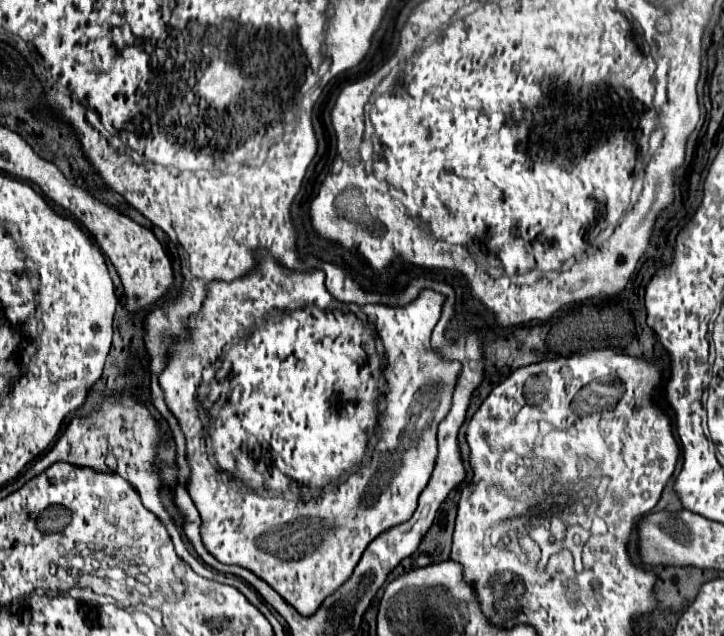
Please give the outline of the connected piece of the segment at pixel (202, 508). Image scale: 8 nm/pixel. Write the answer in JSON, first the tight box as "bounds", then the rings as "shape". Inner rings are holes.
{"bounds":[159,250,461,616],"shape":[[[259,250],[259,254],[255,254],[255,266],[251,268],[251,272],[235,282],[223,282],[223,280],[215,280],[209,282],[207,286],[207,298],[203,300],[203,306],[199,310],[197,316],[189,316],[185,326],[187,326],[187,340],[191,344],[185,342],[177,342],[175,344],[175,354],[167,354],[167,364],[163,368],[163,372],[159,374],[159,386],[163,390],[167,408],[171,408],[171,414],[177,418],[183,434],[185,434],[185,442],[187,442],[187,460],[191,466],[191,474],[187,478],[187,492],[191,494],[191,500],[195,502],[199,514],[201,514],[201,522],[203,522],[203,530],[201,530],[201,538],[203,538],[203,546],[223,564],[235,564],[235,566],[243,566],[247,570],[251,570],[255,576],[259,576],[263,582],[267,582],[279,596],[283,596],[301,616],[311,616],[315,614],[315,608],[319,608],[323,604],[323,600],[327,596],[331,596],[343,582],[347,582],[347,578],[353,574],[353,568],[357,566],[357,562],[363,556],[363,550],[369,546],[369,542],[379,536],[383,530],[389,530],[393,526],[399,526],[403,522],[407,522],[415,508],[417,508],[417,498],[423,492],[423,488],[427,486],[431,472],[435,468],[437,462],[437,426],[439,422],[447,416],[447,410],[451,410],[451,398],[453,398],[453,390],[457,384],[457,376],[461,372],[461,364],[455,362],[447,362],[447,358],[443,358],[433,346],[431,346],[431,332],[437,324],[437,318],[441,314],[441,306],[445,302],[445,296],[435,292],[435,290],[421,290],[421,294],[417,294],[417,298],[413,302],[409,302],[407,306],[383,306],[383,304],[367,304],[361,308],[353,306],[353,312],[343,314],[343,310],[327,310],[327,308],[345,308],[343,304],[339,304],[325,288],[325,274],[317,268],[309,270],[309,272],[293,272],[287,270],[285,266],[281,266],[279,262],[275,262],[275,258],[271,258],[271,254],[267,254],[267,250]],[[306,302],[317,304],[317,308],[321,310],[297,310],[307,306]],[[361,318],[377,324],[379,330],[379,338],[387,350],[387,404],[385,410],[380,411],[380,402],[383,394],[382,383],[382,356],[375,350],[375,330],[371,326],[367,326]],[[255,326],[255,334],[247,334],[247,338],[239,336],[245,330]],[[221,360],[221,366],[217,370],[217,376],[213,380],[209,380],[209,396],[203,400],[203,410],[205,414],[211,418],[211,424],[207,428],[207,436],[211,438],[211,452],[215,454],[215,462],[211,462],[211,454],[207,454],[207,446],[205,446],[205,424],[199,416],[199,408],[195,404],[195,392],[197,386],[201,382],[201,372],[203,368],[211,366],[211,362]],[[373,449],[371,460],[365,462],[359,468],[359,462],[363,462],[365,454]],[[269,488],[277,494],[287,494],[289,488],[295,488],[295,496],[259,496],[255,490],[263,490]]]}

